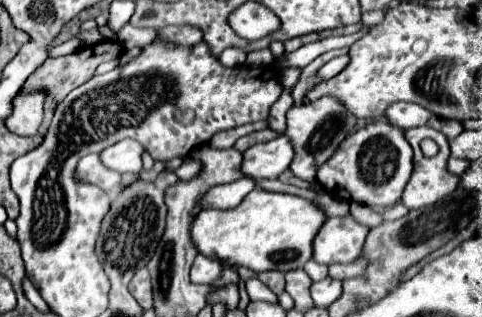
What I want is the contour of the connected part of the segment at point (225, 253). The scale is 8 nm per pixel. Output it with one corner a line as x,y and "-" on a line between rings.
255,188
231,210
201,210
191,222
191,242
199,254
225,262
227,266
245,266
255,272
289,272
303,268
311,260
313,234
317,234
321,222
325,222
325,214
313,202

